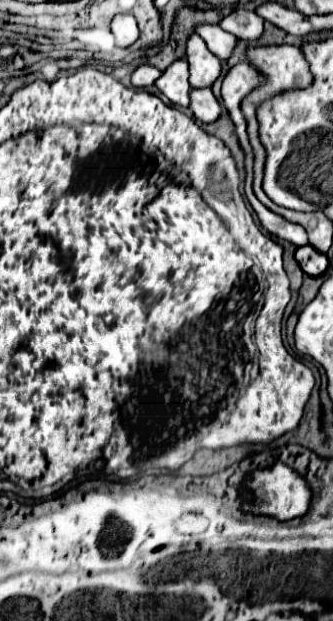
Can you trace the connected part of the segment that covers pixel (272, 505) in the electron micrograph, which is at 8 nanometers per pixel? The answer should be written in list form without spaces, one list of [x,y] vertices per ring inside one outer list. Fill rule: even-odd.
[[[276,463],[272,469],[258,469],[254,471],[246,485],[246,511],[258,513],[258,515],[274,515],[280,521],[288,521],[294,517],[300,517],[308,511],[308,505],[312,501],[312,491],[310,485],[306,483],[306,479],[302,479],[296,471],[292,471],[290,467],[286,467],[284,463]]]

